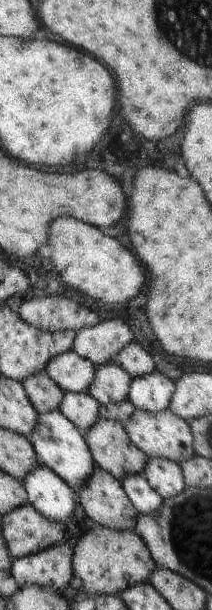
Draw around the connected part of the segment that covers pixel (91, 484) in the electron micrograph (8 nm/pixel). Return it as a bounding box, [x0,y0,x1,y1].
[73,467,139,531]

